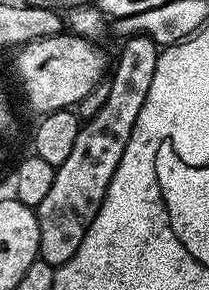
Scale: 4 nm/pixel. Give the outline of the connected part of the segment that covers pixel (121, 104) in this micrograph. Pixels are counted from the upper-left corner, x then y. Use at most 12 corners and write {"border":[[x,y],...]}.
{"border":[[119,46],[110,94],[83,121],[34,209],[39,259],[78,254],[106,198],[161,53]]}

